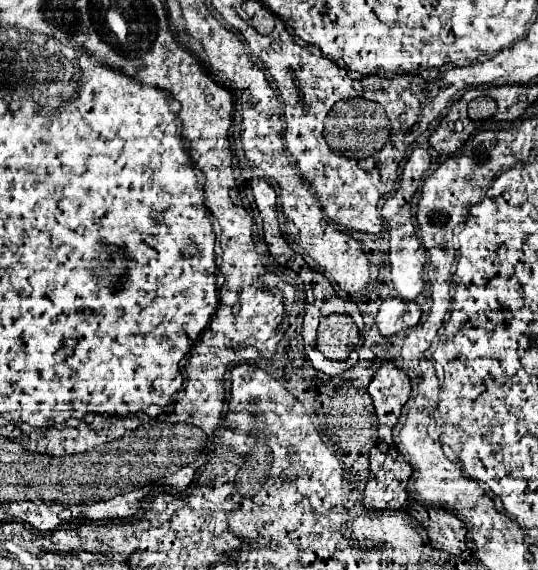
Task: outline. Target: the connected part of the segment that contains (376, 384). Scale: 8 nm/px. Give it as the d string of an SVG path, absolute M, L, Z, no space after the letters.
M383 363L369 383L369 395L375 405L375 413L381 425L393 427L401 407L407 403L411 393L409 377L393 363Z

